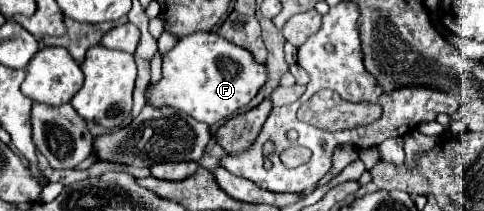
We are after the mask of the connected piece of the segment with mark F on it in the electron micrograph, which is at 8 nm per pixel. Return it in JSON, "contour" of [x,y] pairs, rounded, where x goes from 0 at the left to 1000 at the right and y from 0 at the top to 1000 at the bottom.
{"contour":[[[405,147],[372,175],[364,223],[339,251],[335,374],[302,412],[302,479],[314,507],[360,507],[413,583],[442,592],[517,488],[545,393],[550,318],[525,299],[525,270],[508,232],[488,223],[446,156]]]}

